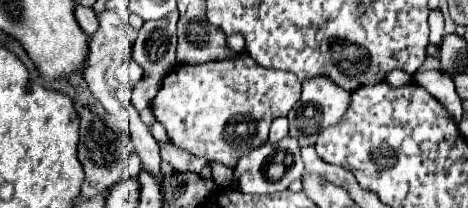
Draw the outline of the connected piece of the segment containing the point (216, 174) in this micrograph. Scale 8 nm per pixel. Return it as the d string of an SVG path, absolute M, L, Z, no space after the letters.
M213 163L213 181L217 187L227 187L231 183L231 177L233 177L233 169L225 167L225 165L219 165L219 163Z

